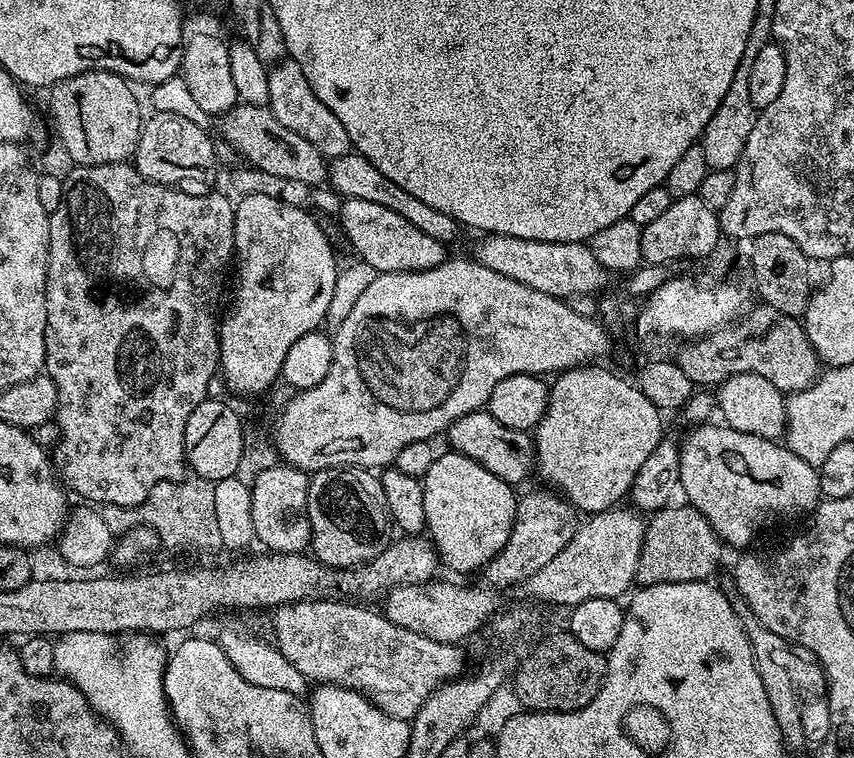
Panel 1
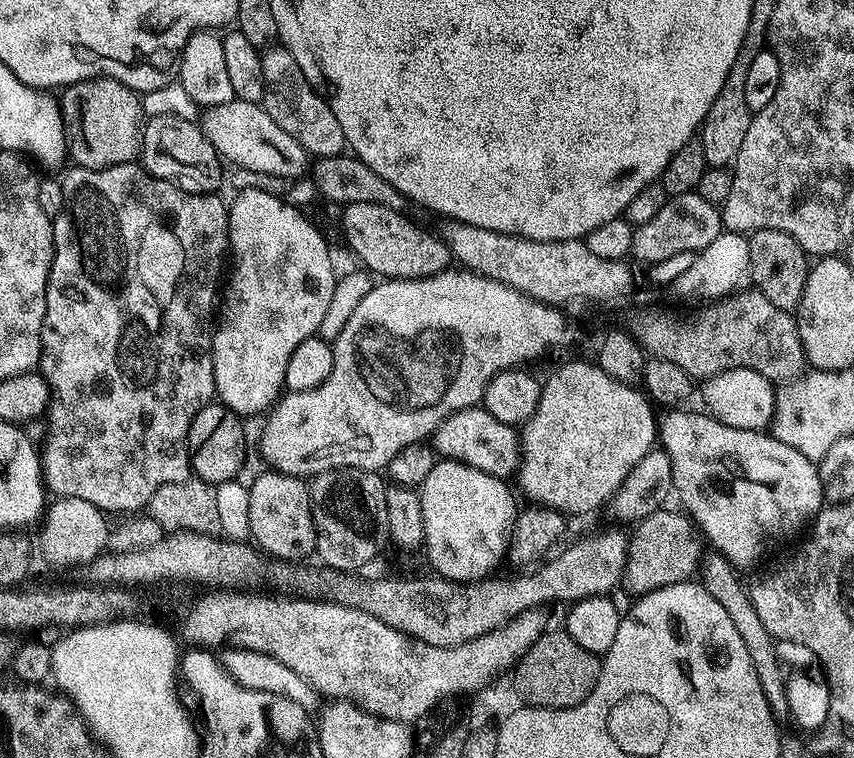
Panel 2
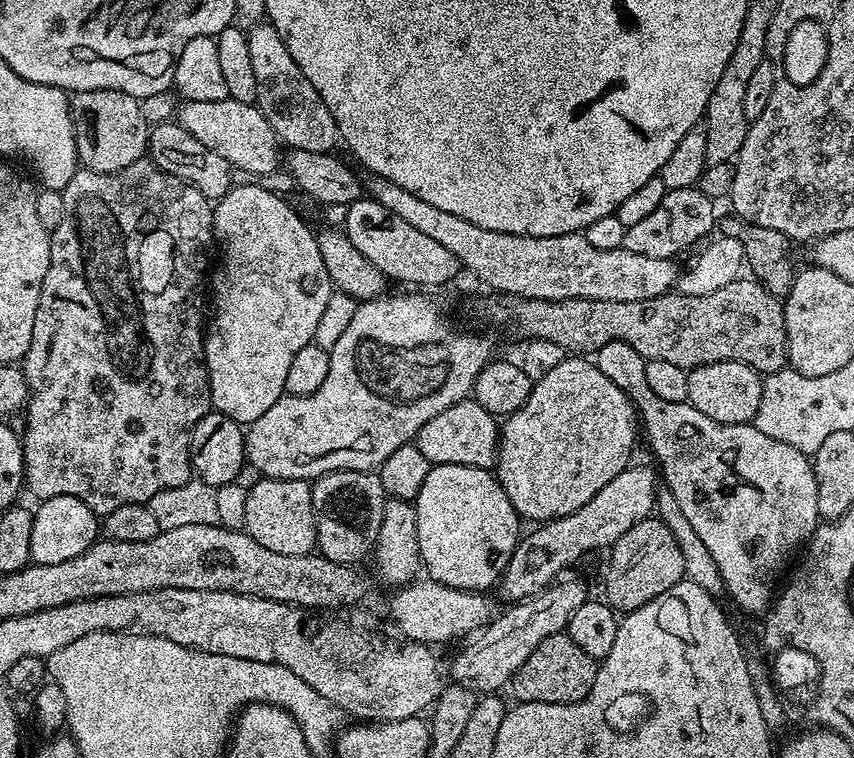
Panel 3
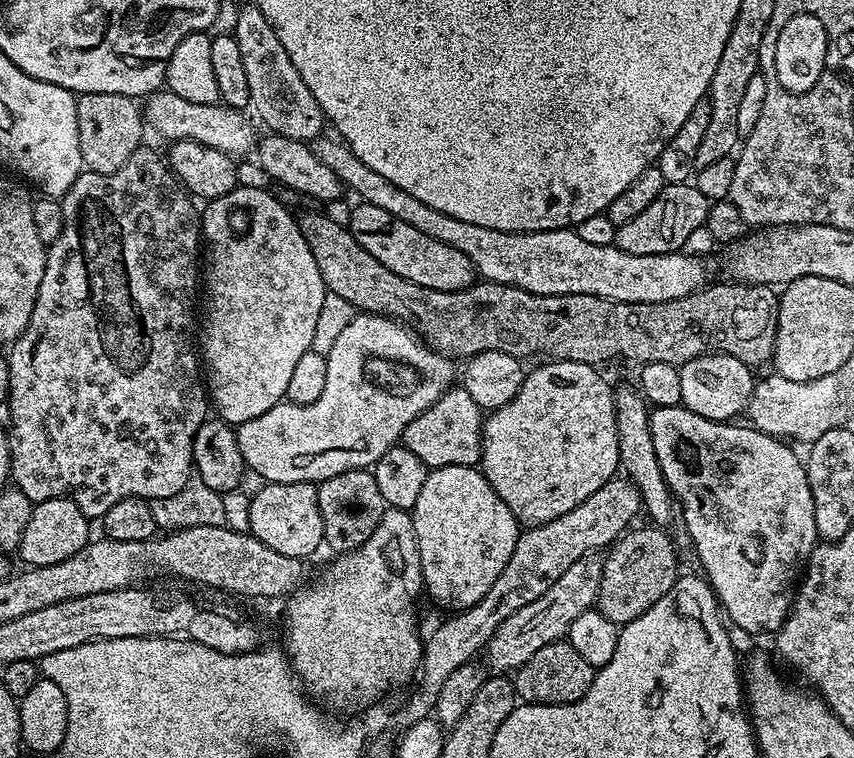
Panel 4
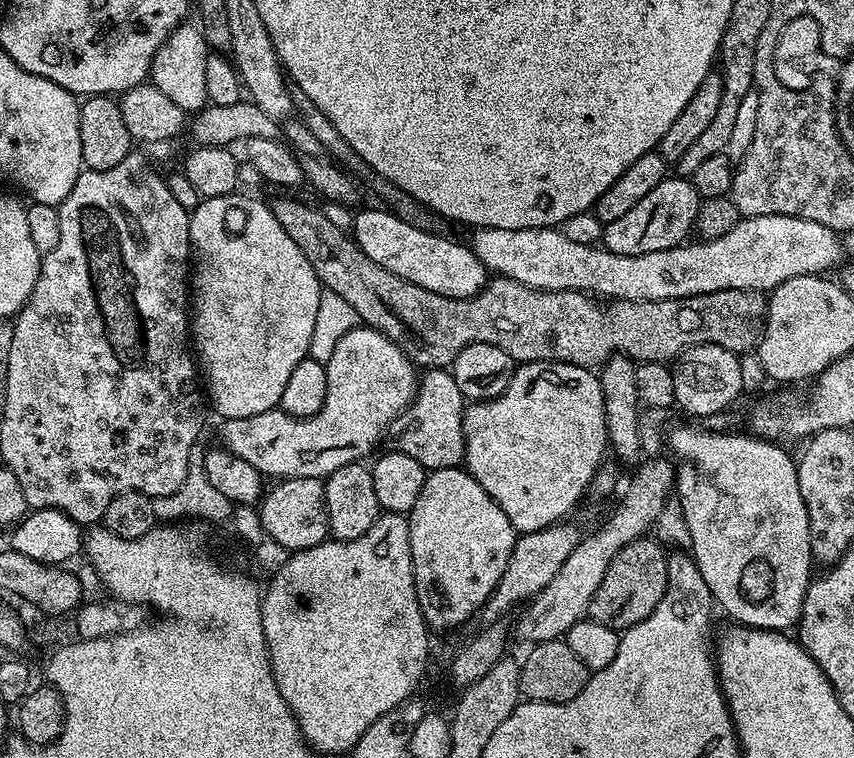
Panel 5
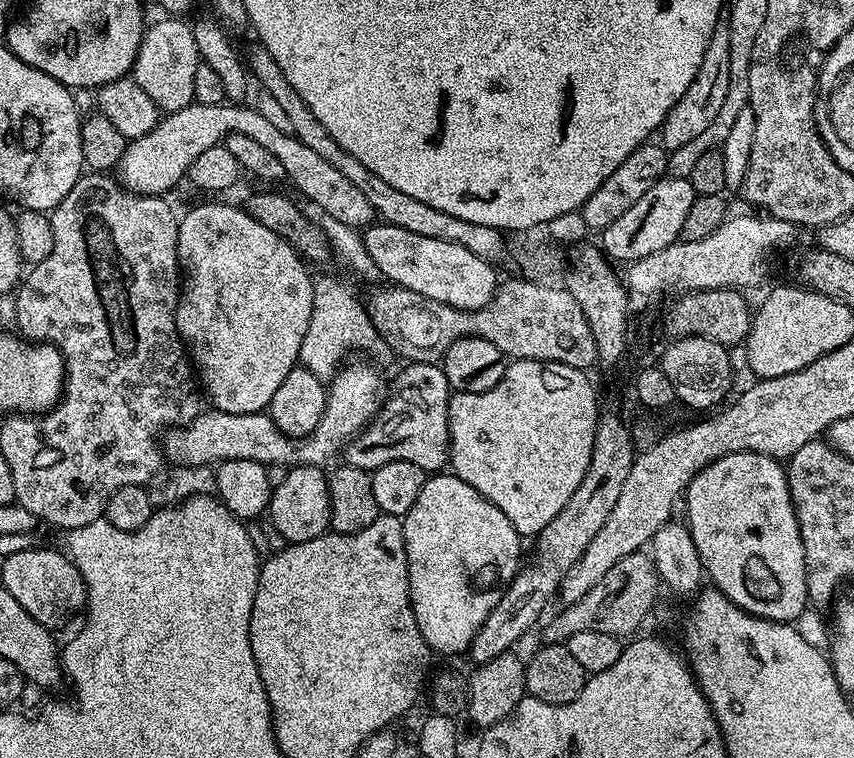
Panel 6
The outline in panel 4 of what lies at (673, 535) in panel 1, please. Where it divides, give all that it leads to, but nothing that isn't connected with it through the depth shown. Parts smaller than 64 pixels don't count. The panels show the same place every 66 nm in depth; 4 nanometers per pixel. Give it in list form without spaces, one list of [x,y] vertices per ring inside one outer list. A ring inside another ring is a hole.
[[[655,526],[636,527],[629,527],[607,549],[603,557],[602,582],[596,595],[595,607],[598,611],[610,618],[610,622],[621,626],[650,610],[650,606],[654,606],[654,602],[658,602],[658,598],[662,598],[662,594],[666,594],[678,578],[676,548],[668,537],[669,533]]]

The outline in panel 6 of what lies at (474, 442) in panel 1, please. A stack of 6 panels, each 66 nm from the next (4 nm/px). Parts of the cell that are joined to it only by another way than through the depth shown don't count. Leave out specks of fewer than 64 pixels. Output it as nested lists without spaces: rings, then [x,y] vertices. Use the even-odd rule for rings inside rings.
[[[405,363],[404,396],[389,395],[380,411],[347,441],[342,456],[355,468],[371,470],[386,462],[414,462],[425,474],[440,474],[448,463],[448,397],[450,389],[440,364]]]

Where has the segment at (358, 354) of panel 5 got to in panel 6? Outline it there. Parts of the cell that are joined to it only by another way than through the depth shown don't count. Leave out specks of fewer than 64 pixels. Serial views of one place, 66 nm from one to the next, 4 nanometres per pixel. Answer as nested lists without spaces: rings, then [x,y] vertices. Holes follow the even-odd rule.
[[[354,360],[345,363],[332,377],[327,389],[328,404],[324,407],[320,424],[306,437],[295,440],[284,436],[263,411],[234,414],[204,410],[191,424],[171,429],[163,437],[162,451],[176,466],[215,466],[224,460],[253,460],[265,466],[327,465],[327,460],[336,451],[337,455],[345,447],[346,441],[380,411],[385,395],[384,380],[379,370],[364,360]]]

